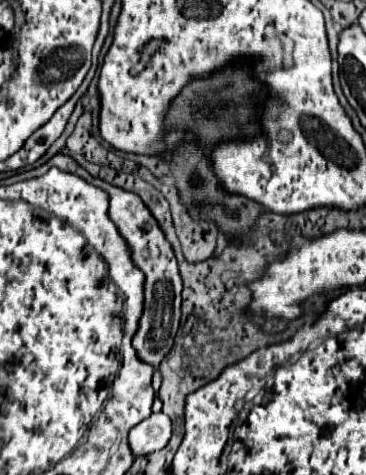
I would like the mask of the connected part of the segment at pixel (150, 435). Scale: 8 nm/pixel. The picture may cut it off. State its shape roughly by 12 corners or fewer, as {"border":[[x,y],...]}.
{"border":[[163,412],[131,428],[133,456],[163,450],[171,420]]}

